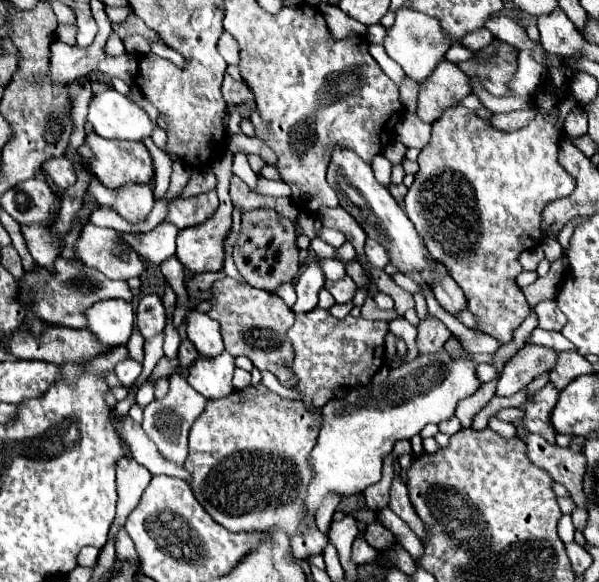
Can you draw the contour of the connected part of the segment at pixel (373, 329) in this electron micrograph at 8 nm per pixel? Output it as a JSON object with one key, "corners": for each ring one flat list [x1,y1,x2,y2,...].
{"corners":[[315,308,307,314,297,314,295,324,287,336,295,348,295,360,291,368,299,378,297,390,303,394,303,402,317,408,331,400,331,390,337,386,353,388,369,384,373,374,385,362,383,340,387,332,387,322,373,322,353,316,337,320,323,308]]}

